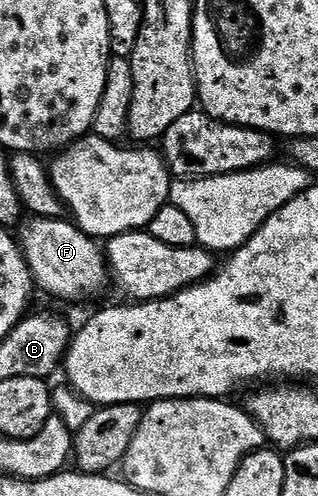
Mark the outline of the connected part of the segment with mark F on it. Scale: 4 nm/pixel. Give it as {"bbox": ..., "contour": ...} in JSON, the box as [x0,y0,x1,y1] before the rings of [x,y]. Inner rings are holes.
{"bbox":[18,214,110,298],"contour":[[[40,214],[19,229],[21,232],[18,232],[18,243],[24,251],[35,283],[39,287],[41,284],[52,296],[68,298],[80,296],[83,292],[102,291],[104,283],[108,278],[110,280],[110,265],[105,249],[71,219],[64,219]]]}

